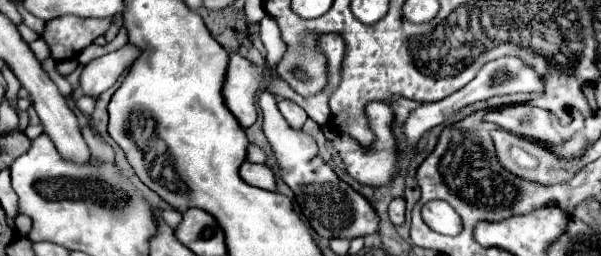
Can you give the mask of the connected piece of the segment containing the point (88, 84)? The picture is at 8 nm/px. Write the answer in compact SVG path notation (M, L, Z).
M126 44L116 52L104 54L100 58L94 58L92 62L88 62L80 74L82 92L86 96L98 100L98 96L102 92L106 92L118 80L118 76L134 62L136 52L138 50L132 44Z

